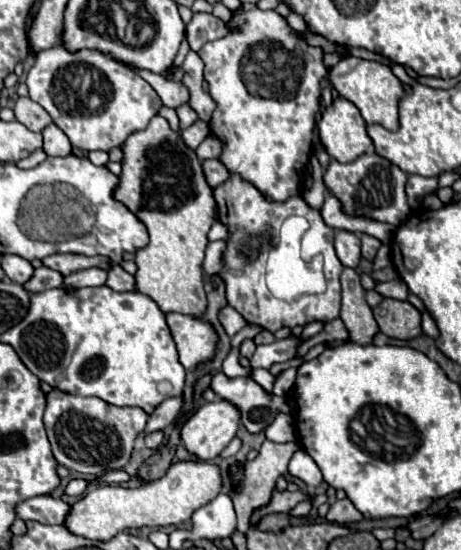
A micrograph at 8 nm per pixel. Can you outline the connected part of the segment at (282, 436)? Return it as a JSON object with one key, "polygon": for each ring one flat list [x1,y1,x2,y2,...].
{"polygon":[[277,413,273,423,267,427,265,431,267,439,275,441,275,443,285,443,285,441,297,441,297,433,295,433,295,423,287,413]]}

